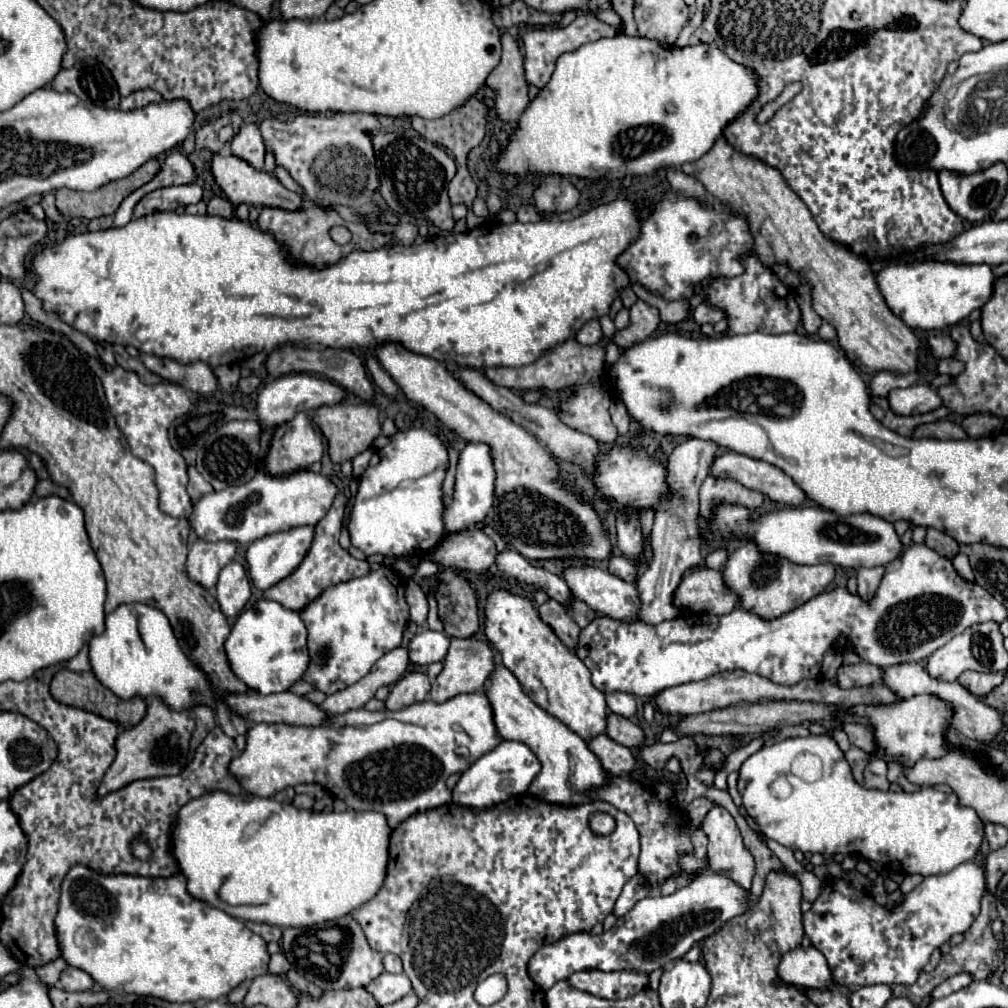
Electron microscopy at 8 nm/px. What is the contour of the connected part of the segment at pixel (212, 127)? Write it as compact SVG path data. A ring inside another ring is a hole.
M225 114L221 118L213 118L201 126L201 130L195 132L195 148L197 150L209 150L211 154L217 154L223 148L223 142L219 140L219 130L223 126L231 124L233 130L237 132L241 126L241 116L239 114Z

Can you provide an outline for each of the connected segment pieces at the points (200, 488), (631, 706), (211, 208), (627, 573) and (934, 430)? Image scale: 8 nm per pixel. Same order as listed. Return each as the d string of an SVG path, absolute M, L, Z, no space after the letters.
M193 466L189 468L189 484L187 484L187 492L189 492L189 496L191 496L193 502L195 502L199 496L211 492L211 484L207 484L207 480L203 480L203 476L201 476L197 470L193 470Z
M609 692L607 706L611 708L611 712L625 716L625 718L635 714L635 698L633 694L627 694L627 692Z
M211 198L211 202L207 204L207 214L209 216L219 216L219 218L233 218L233 206L223 200L223 198Z
M611 556L609 558L609 572L625 582L635 582L635 576L637 576L633 560L629 560L627 556Z
M937 420L937 422L931 422L931 424L917 426L915 432L913 432L913 438L939 438L939 440L953 438L953 440L963 440L963 438L967 438L967 434L963 432L961 426L957 426L951 420Z

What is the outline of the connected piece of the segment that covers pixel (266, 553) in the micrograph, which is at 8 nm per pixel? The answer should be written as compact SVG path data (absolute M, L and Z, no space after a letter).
M297 526L297 528L285 530L285 532L269 534L269 536L255 540L247 548L247 564L249 564L249 574L251 574L253 584L259 590L267 590L267 588L271 588L271 584L277 584L279 580L287 578L301 564L303 556L311 548L311 542L313 542L313 528L311 526Z

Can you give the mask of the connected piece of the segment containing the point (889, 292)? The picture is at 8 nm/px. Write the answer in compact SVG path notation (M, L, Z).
M937 260L895 262L877 274L879 290L891 312L909 328L921 330L943 330L959 324L991 298L995 280L997 276L987 264L949 264Z

